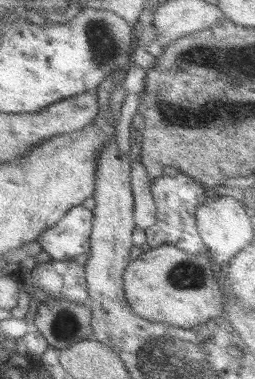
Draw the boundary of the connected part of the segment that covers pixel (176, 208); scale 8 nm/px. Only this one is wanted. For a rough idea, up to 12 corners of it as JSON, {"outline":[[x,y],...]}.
{"outline":[[186,174],[155,176],[144,246],[203,253],[195,209],[209,200]]}

